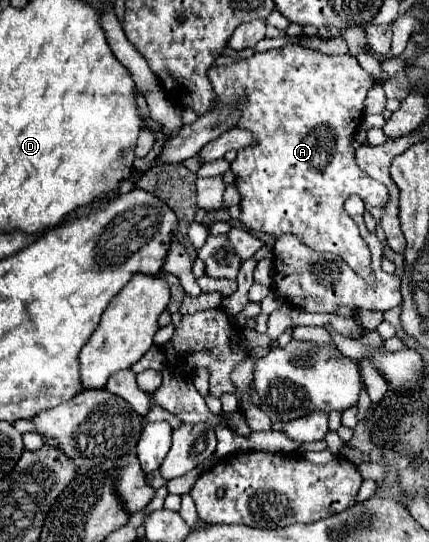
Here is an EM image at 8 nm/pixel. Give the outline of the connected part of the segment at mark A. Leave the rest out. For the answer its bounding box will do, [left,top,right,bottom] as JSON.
[208,45,390,281]

